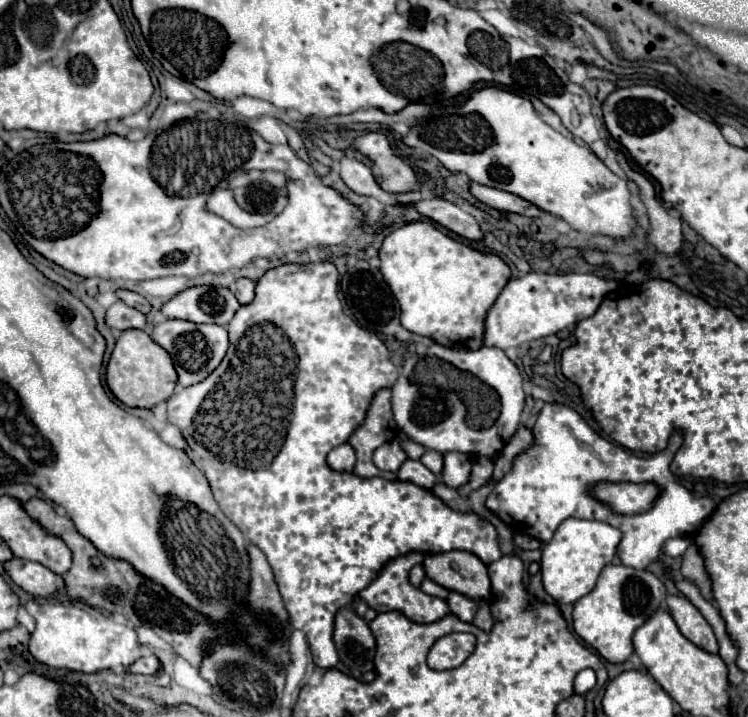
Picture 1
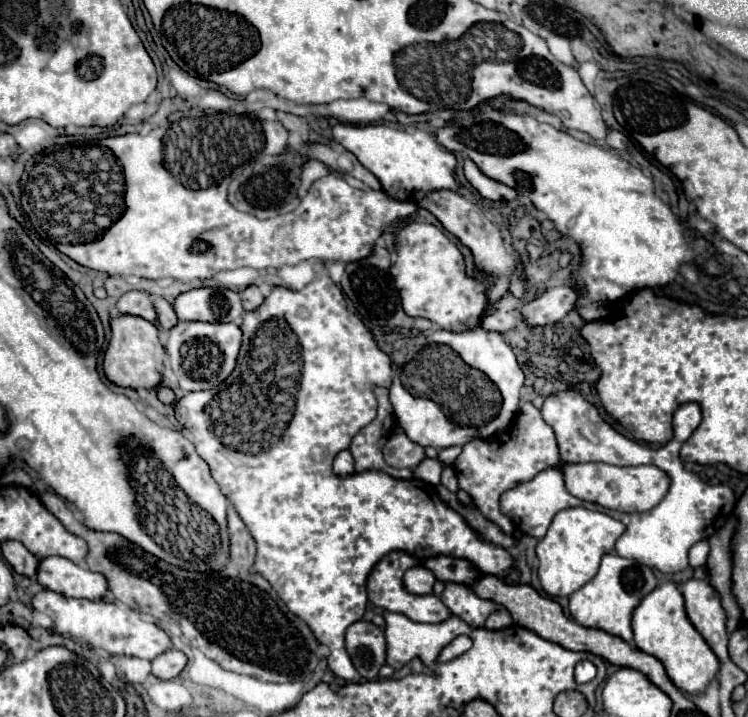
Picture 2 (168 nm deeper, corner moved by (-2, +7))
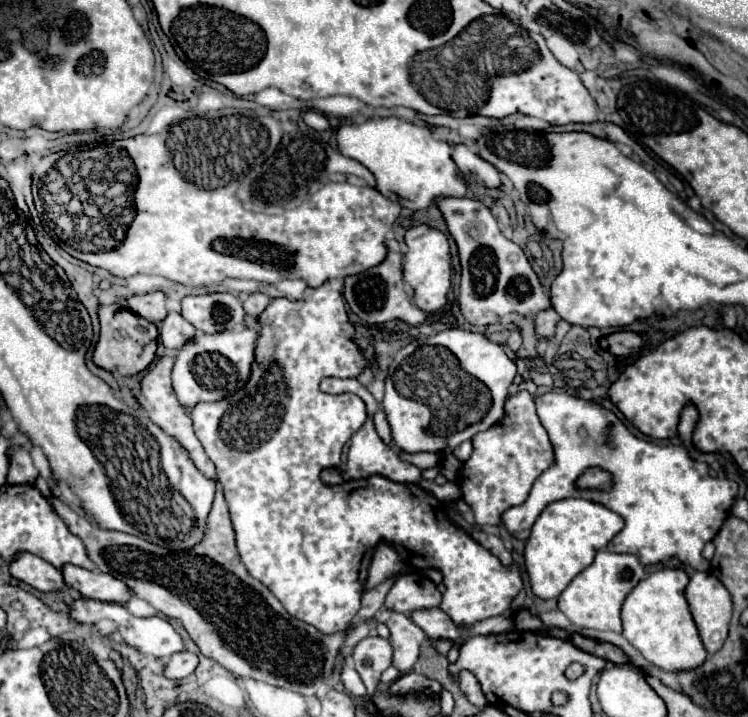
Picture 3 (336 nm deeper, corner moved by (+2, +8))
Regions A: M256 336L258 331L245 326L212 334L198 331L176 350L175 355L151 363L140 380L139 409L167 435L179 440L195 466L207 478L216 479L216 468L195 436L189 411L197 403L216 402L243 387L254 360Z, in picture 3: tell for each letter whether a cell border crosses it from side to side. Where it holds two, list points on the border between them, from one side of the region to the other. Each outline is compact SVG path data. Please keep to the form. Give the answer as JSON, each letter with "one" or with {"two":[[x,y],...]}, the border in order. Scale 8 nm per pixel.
{"A":{"two":[[175,355],[170,374],[171,387],[178,401],[188,411]]}}

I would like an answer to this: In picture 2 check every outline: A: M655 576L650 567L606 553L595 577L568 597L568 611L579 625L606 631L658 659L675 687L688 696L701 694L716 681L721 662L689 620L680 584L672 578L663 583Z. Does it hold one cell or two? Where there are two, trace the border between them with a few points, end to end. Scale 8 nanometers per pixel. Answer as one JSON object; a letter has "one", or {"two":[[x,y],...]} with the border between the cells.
{"A":{"two":[[660,582],[634,607],[631,613],[630,629],[633,643]]}}

